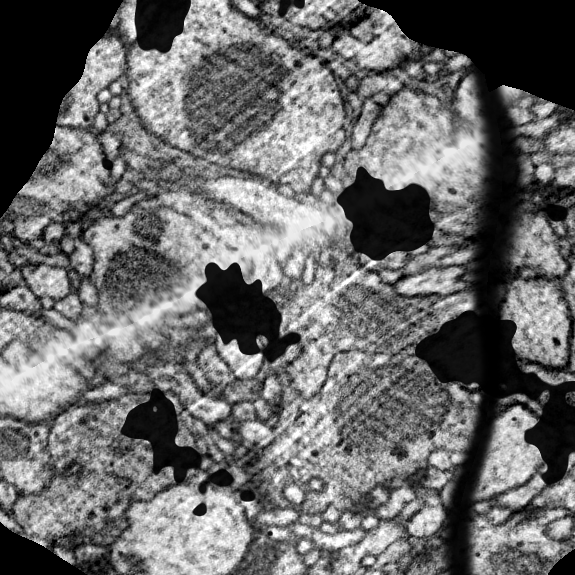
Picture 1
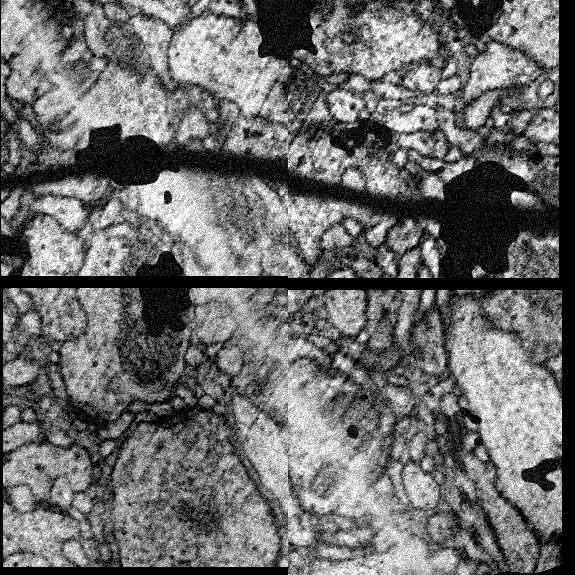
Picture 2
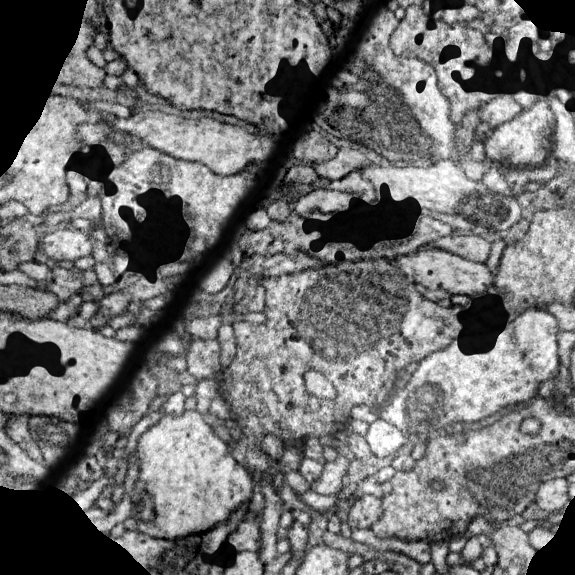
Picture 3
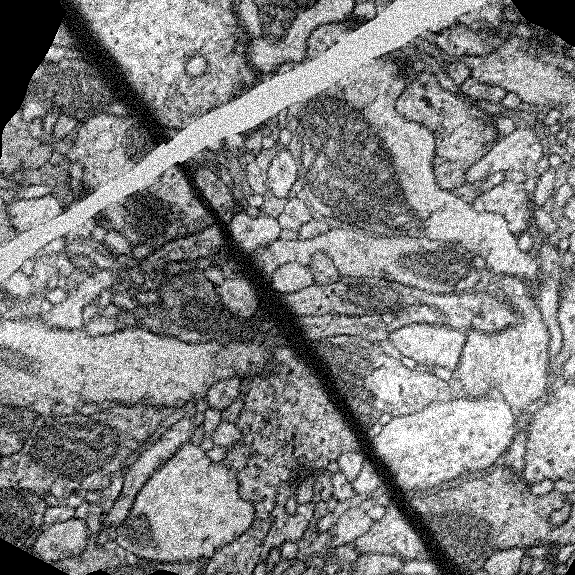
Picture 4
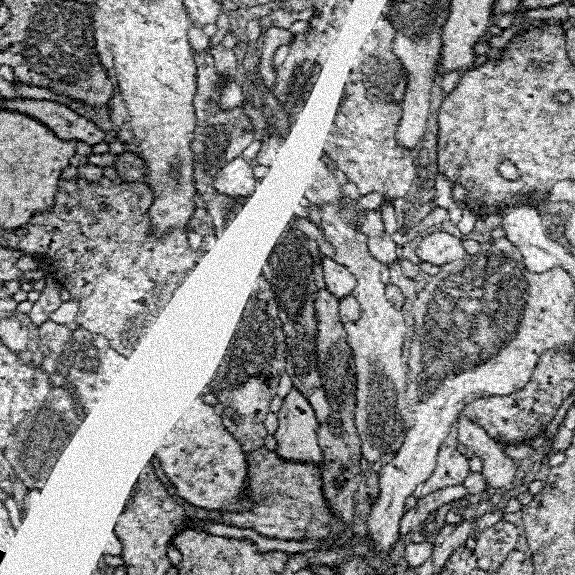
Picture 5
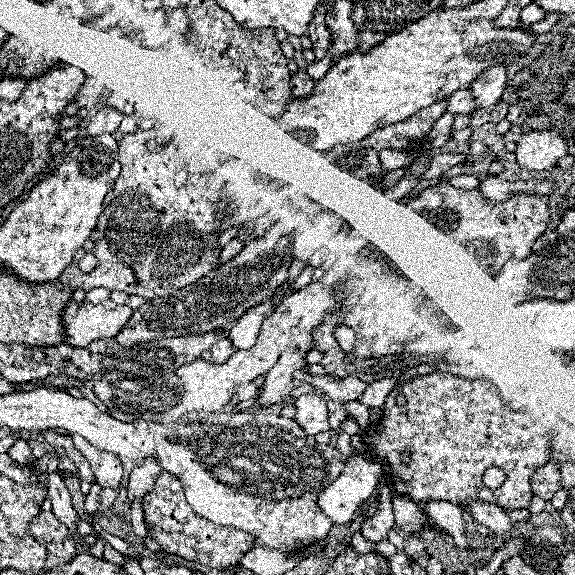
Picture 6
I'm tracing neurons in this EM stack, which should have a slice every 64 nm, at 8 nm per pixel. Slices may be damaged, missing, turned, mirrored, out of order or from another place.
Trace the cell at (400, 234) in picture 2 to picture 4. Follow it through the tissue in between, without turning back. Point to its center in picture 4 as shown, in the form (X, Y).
(222, 393)

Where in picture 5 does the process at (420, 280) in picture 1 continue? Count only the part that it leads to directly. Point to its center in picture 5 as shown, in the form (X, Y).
(339, 281)

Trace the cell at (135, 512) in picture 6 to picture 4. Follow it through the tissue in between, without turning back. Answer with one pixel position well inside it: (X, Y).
(504, 125)

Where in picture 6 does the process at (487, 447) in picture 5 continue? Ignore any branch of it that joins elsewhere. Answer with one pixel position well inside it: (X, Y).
(144, 478)

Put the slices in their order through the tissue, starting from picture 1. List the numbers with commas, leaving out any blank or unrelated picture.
1, 2, 3, 4, 5, 6

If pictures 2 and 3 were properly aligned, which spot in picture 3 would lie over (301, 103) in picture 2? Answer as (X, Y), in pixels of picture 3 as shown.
(418, 401)

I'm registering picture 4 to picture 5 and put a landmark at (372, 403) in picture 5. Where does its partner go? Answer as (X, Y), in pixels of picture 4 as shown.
(417, 270)

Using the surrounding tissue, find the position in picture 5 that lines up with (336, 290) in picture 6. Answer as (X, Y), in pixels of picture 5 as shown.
(329, 190)

